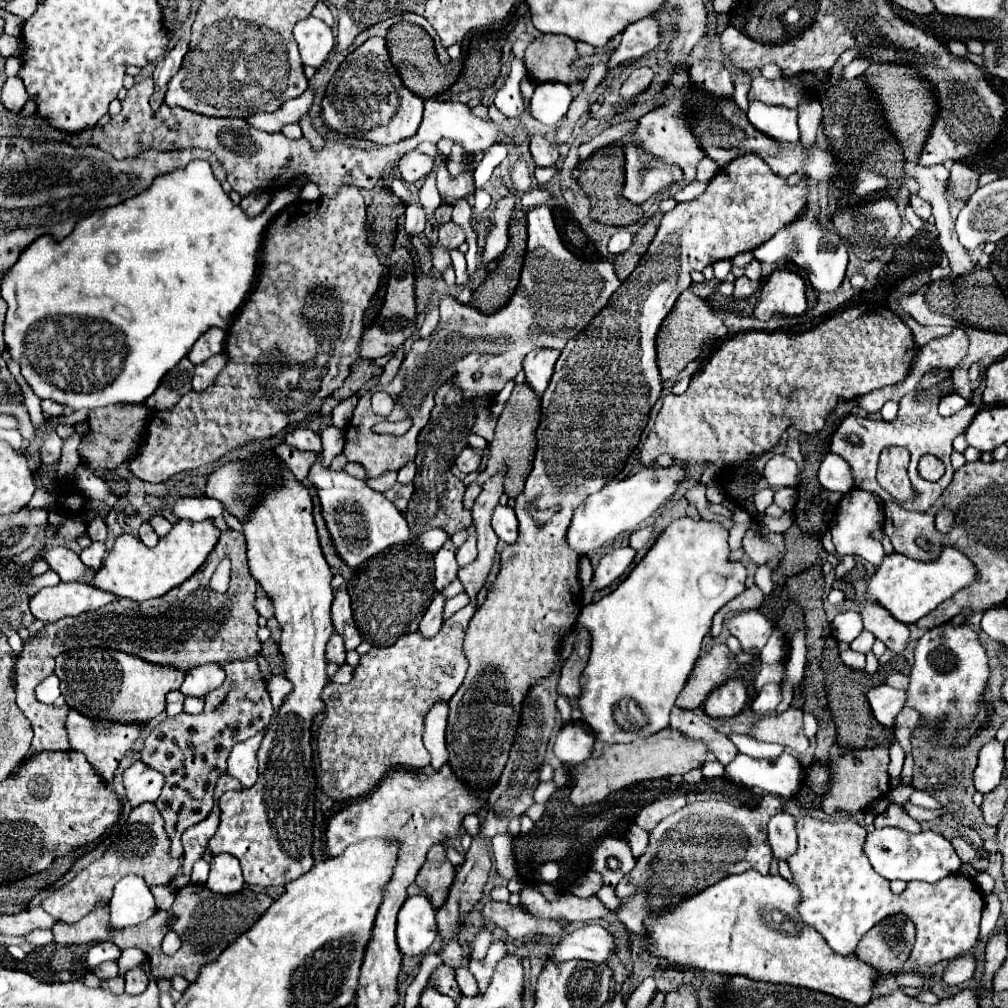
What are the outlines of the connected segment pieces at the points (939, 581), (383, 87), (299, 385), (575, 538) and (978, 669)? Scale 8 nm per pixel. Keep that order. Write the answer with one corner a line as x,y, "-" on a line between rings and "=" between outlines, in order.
945,547
941,557
937,561
915,561
907,559
905,555
893,553
883,559
883,563
877,567
873,577
867,583
865,597
883,609
887,609
897,621
909,625
917,619
931,613
939,603
955,595
955,591
971,585
975,581
975,565
963,557
963,553
=
371,37
347,55
329,81
321,115
331,129
343,135
367,139
377,145
393,145
415,135
419,129
423,117
423,99
403,85
395,65
391,63
385,39
=
343,187
343,191
339,191
339,195
335,195
331,199
321,197
319,201
313,201
313,203
297,201
297,203
289,205
283,213
279,213
279,217
271,223
271,227
267,229
267,235
265,235
261,277
259,277
259,281
255,285
255,291
251,293
251,297
245,303
243,311
237,315
237,319
231,325
231,329
227,331
227,345
225,345
225,353
229,357
227,367
221,371
215,387
207,389
205,393
187,393
183,397
183,401
179,401
175,405
175,409
171,409
171,411
155,411
151,415
149,429
145,433
143,445
139,447
137,457
133,457
129,461
129,469
133,471
133,475
137,479
149,481
149,483
163,483
163,481
171,479
177,473
193,471
193,469
197,469
201,465
213,463
219,457
223,457
227,451
231,451
235,447
241,447
241,445
247,445
249,441
263,441
263,439
275,437
279,431
283,431
287,427
293,427
293,425
299,425
301,421
307,421
311,415
319,413
321,405
323,405
323,399
331,397
331,393
343,385
343,381
349,375
351,367
359,359
359,345
361,345
361,337
363,337
363,331
365,331
365,313
367,313
367,309
369,309
369,305
371,305
371,301
373,301
373,297
375,297
375,293
379,289
379,279
381,279
381,273
383,273
383,267
381,267
377,255
373,253
371,245
367,243
365,209
367,209
367,205
365,205
363,195
359,193
357,187
=
673,461
667,467
647,467
627,479
607,483
601,491
589,495
577,507
573,523
567,531
569,547
579,555
587,555
591,551
601,549
605,543
613,541
623,531
635,531
639,523
649,519
663,503
667,503
675,495
679,483
685,481
687,477
689,477
687,465
681,461
=
939,625
929,629
915,647
915,663
909,673
909,689
907,689
907,707
917,709
925,719
937,721
945,717
943,733
939,735
943,741
951,741
957,731
975,717
983,691
987,687
989,667
987,653
973,629
967,625

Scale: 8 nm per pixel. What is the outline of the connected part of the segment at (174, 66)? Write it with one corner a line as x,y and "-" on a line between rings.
177,41
173,45
173,49
169,49
167,55
163,55
163,59
159,59
159,63
155,65
155,71
153,71
155,91
151,95
151,109
153,111
159,111
159,107
163,103
163,95
167,91
167,83
179,71
185,53
187,53
187,41

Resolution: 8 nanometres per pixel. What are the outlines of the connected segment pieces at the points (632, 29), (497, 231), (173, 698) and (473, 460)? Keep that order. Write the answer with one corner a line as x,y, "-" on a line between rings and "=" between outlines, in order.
645,17
641,21
631,23
623,35
615,53
607,61
607,69
613,69
629,59
639,59
645,53
653,51
661,43
659,21
655,17
=
509,191
509,197
503,197
493,215
491,215
491,231
485,241
485,251
481,255
481,263
495,261
507,247
509,241
509,223
511,223
511,211
515,209
515,195
=
171,691
171,693
167,693
167,705
165,705
165,713
169,715
169,717
175,717
175,715
179,715
181,711
183,711
183,701
185,701
185,697
183,695
179,695
179,691
=
463,449
459,459
457,459
457,467
461,473
471,473
471,471
477,471
481,467
481,453
475,451
475,449

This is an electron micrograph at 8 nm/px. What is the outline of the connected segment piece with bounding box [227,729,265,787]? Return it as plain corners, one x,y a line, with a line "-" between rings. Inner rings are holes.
265,729
249,737
247,741
235,743
229,753
227,773
237,781
241,781
243,787
253,787
257,781
257,751
263,737
265,737

